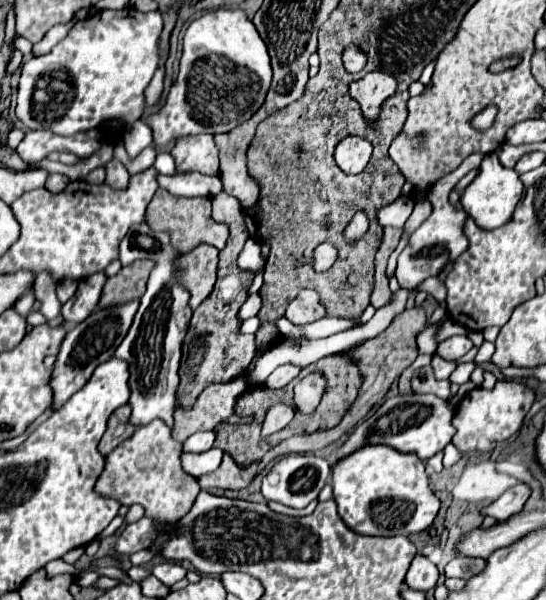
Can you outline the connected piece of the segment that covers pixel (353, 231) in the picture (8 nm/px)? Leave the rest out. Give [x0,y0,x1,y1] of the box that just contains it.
[344,211,368,243]

